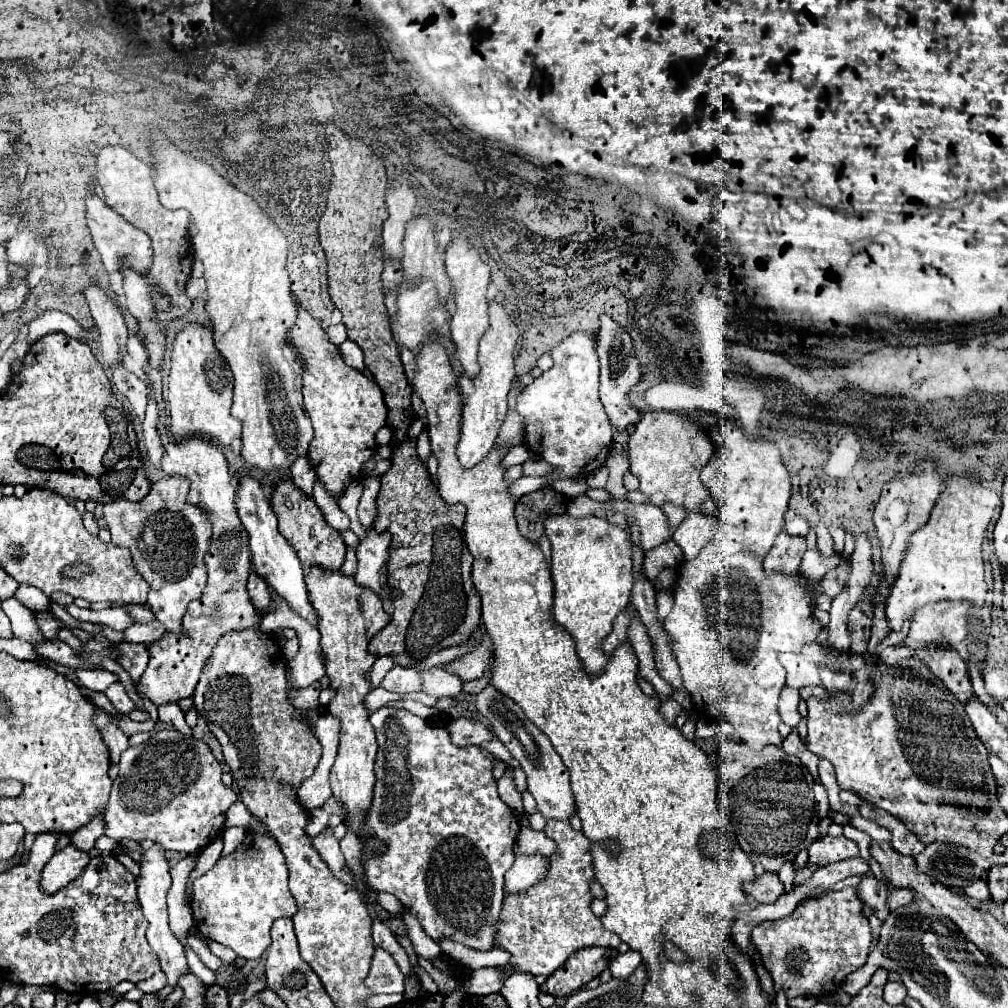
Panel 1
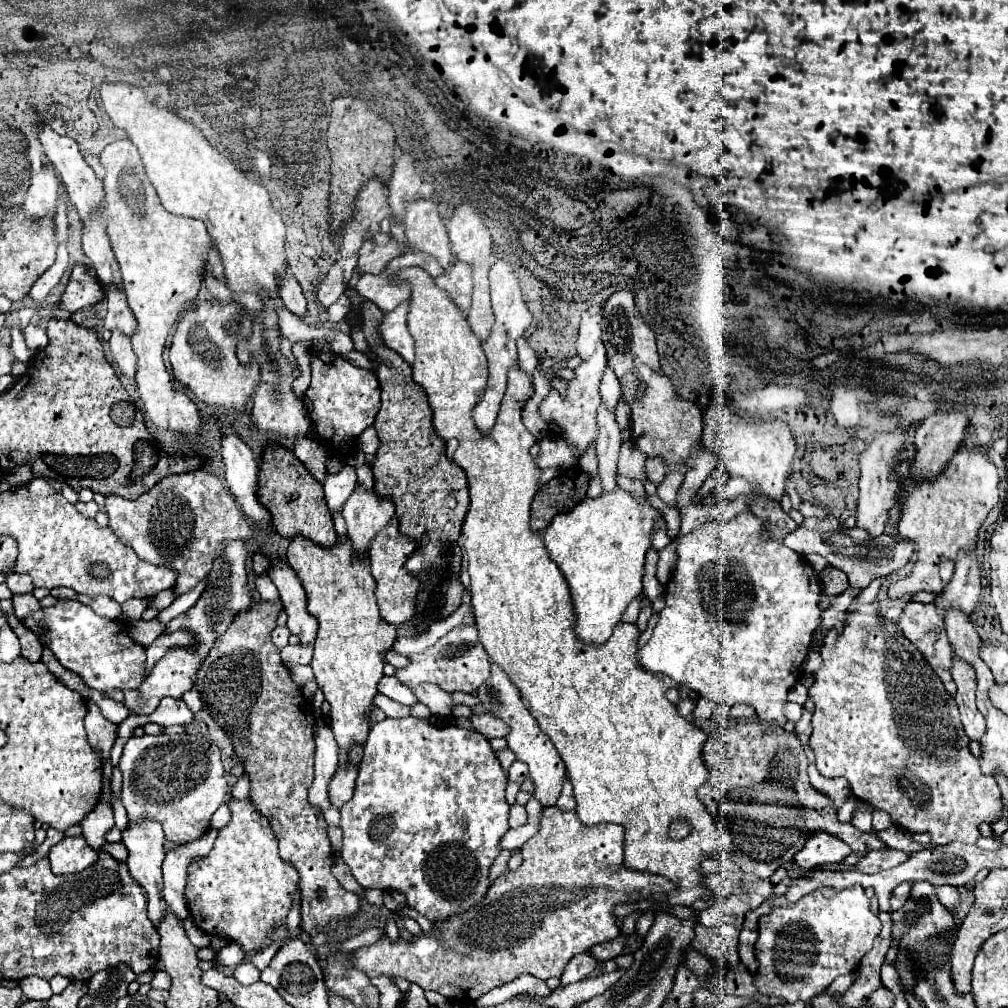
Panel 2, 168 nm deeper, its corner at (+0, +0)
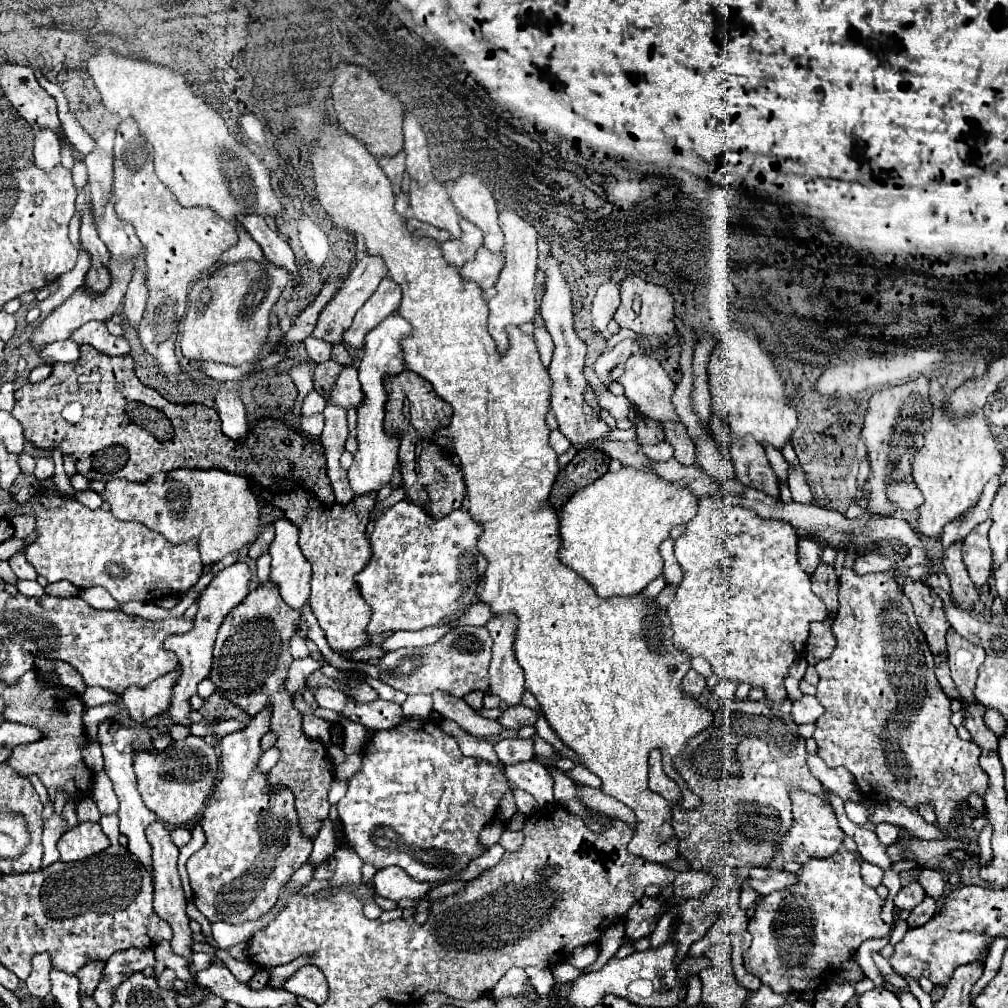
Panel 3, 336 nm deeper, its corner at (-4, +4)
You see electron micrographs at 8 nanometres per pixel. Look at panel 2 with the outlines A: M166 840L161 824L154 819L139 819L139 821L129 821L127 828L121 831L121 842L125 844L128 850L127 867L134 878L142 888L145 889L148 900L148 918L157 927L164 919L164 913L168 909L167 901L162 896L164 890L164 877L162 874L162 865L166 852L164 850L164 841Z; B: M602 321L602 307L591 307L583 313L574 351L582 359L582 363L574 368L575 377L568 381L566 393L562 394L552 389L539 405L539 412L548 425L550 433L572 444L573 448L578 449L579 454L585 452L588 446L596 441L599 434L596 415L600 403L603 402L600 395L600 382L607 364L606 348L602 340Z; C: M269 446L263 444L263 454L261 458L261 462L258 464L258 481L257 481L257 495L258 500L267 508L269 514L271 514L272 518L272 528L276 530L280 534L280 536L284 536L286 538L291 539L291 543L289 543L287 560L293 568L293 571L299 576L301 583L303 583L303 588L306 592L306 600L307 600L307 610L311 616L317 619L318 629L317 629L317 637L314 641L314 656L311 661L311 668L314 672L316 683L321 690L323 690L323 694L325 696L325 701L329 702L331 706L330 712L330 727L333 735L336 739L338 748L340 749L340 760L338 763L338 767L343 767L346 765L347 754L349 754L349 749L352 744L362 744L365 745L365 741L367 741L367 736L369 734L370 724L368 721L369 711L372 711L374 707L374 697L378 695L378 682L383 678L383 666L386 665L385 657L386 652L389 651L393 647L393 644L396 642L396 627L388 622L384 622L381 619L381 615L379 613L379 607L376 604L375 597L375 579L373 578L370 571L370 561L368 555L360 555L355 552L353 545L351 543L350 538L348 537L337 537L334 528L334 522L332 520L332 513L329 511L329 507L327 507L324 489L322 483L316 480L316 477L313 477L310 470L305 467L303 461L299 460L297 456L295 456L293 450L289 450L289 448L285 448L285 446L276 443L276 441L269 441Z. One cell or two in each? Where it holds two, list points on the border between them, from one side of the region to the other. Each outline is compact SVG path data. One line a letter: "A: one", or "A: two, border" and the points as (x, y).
A: one
B: one
C: two, border (338, 537), (333, 545), (327, 547), (300, 535), (295, 535), (291, 539)

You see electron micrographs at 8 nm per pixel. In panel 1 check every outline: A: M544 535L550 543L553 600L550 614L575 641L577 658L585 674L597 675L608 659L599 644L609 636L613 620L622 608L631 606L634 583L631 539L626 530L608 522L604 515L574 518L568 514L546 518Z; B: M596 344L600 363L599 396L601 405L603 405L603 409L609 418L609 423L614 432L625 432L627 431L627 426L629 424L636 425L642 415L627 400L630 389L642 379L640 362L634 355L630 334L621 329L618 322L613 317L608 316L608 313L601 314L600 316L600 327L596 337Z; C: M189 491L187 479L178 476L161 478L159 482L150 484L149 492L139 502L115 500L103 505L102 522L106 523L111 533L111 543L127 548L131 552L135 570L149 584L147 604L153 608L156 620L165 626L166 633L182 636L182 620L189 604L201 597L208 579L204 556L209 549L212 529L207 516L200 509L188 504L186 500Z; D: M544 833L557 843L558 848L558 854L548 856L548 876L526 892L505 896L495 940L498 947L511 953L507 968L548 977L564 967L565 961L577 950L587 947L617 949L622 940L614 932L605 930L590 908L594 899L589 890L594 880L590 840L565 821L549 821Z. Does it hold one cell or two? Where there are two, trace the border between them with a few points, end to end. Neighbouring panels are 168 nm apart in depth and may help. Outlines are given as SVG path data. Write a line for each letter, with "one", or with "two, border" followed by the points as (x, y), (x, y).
A: one
B: one
C: one
D: one

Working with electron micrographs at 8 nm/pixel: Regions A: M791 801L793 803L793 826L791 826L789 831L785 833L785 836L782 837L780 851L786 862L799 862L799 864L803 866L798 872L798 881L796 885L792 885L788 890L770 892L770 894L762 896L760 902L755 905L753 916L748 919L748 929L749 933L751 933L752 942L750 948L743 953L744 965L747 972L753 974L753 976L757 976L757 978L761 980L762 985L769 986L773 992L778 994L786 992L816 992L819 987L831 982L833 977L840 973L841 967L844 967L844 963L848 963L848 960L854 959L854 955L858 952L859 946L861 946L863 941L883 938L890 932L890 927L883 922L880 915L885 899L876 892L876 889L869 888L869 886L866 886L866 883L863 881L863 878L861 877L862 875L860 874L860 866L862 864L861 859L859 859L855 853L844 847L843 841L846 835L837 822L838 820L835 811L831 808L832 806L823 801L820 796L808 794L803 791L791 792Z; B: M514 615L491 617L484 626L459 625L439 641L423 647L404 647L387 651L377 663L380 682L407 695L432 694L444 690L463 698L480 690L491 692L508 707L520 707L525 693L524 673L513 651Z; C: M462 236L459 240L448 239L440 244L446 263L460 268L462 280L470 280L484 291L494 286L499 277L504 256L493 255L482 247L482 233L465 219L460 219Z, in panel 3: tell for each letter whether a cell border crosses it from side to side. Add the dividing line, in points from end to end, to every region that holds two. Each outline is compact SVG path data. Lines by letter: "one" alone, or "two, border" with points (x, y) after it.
A: two, border (843, 847), (830, 855), (811, 858), (803, 865)
B: two, border (484, 626), (492, 640), (491, 656), (487, 671), (488, 690)
C: two, border (481, 247), (475, 251), (472, 258), (460, 269)

